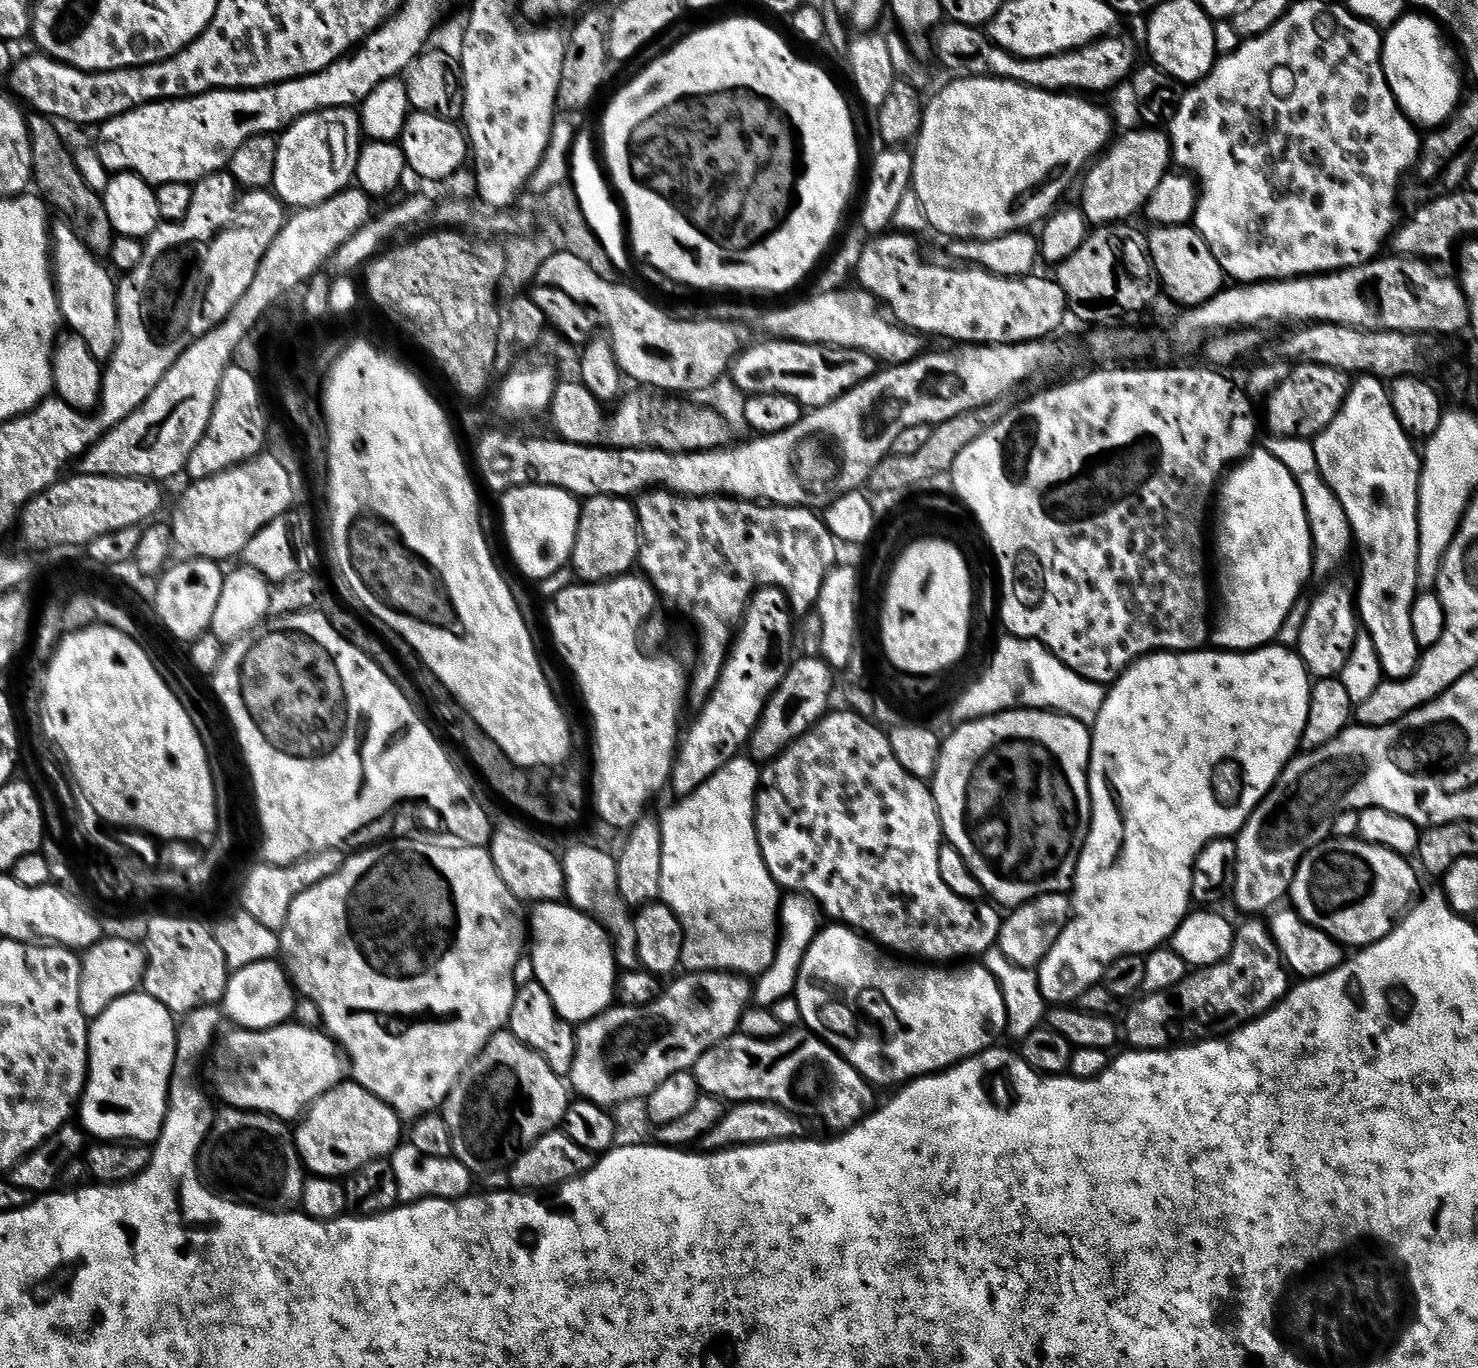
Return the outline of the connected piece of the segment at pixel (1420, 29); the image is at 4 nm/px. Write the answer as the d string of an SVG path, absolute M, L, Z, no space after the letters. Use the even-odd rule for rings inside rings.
M1427 14L1412 15L1416 16L1401 16L1398 23L1383 33L1382 55L1386 82L1409 120L1420 126L1439 126L1456 111L1462 99L1460 68L1456 65L1457 53L1445 29L1433 17Z

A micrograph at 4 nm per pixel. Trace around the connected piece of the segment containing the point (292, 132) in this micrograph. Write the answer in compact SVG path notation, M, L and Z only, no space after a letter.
M355 107L311 112L289 124L278 139L278 163L274 166L272 188L281 204L289 209L307 210L318 206L355 181L362 147L362 125Z

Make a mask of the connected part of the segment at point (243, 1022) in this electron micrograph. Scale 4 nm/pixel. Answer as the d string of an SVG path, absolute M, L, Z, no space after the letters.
M276 960L254 962L254 966L246 966L242 970L232 972L228 981L228 989L222 1001L222 1009L233 1020L236 1028L246 1028L253 1032L261 1032L267 1028L276 1028L280 1024L289 1023L296 1010L298 993L283 963Z

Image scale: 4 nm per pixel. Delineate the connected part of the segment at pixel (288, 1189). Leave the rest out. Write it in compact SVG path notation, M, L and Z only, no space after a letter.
M229 1107L223 1111L217 1115L210 1134L204 1139L204 1147L200 1150L198 1167L208 1187L230 1200L251 1204L253 1208L274 1212L297 1211L302 1205L306 1169L296 1148L293 1129L285 1121L276 1116L267 1116L264 1112L246 1112L243 1108Z

